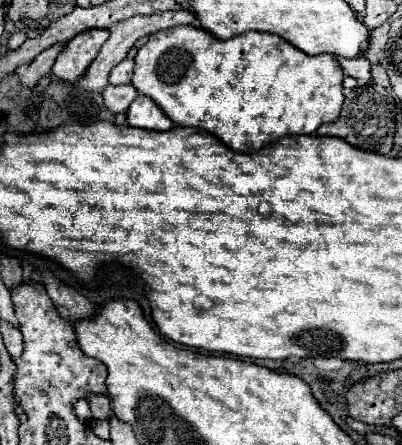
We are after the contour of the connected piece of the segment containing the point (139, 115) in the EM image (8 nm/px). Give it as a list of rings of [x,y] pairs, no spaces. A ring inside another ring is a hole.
[[[138,94],[134,102],[130,104],[126,112],[128,124],[136,128],[146,128],[146,130],[170,130],[174,128],[172,120],[162,112],[158,104],[154,104],[152,98],[146,98],[144,94]]]

